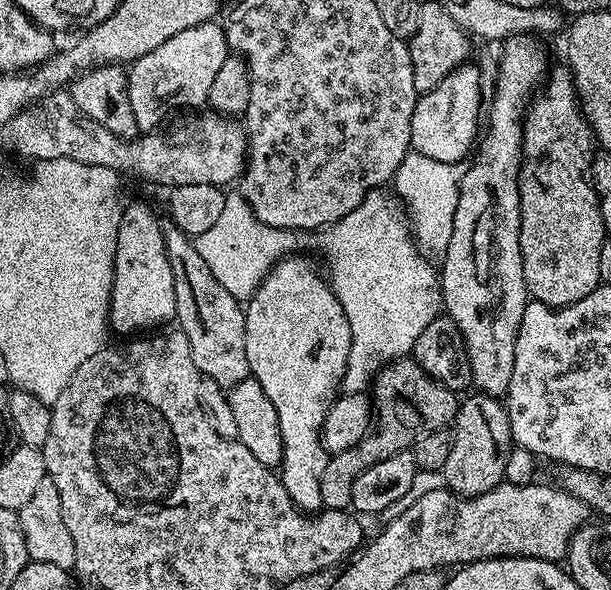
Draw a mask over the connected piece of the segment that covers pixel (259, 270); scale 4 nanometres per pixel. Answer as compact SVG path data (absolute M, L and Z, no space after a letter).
M383 187L370 189L365 199L361 199L361 203L353 207L353 211L349 211L349 215L314 231L269 227L261 223L257 215L253 215L242 193L231 191L227 193L225 208L217 218L217 223L213 223L209 231L201 231L201 235L194 238L194 242L201 259L205 259L209 271L213 271L217 278L217 283L221 283L221 287L225 287L229 295L240 299L249 299L254 295L271 268L285 257L300 251L311 251L307 249L316 249L327 260L325 276L333 295L337 295L337 303L341 303L345 311L345 319L349 319L351 332L349 363L341 386L343 393L367 393L372 388L375 374L390 361L406 358L413 343L417 343L417 338L421 336L421 331L425 331L425 327L429 327L429 323L433 323L433 319L437 319L444 312L440 274L436 266L434 269L427 262L430 260L421 252L411 232L411 223L402 201L394 192Z

